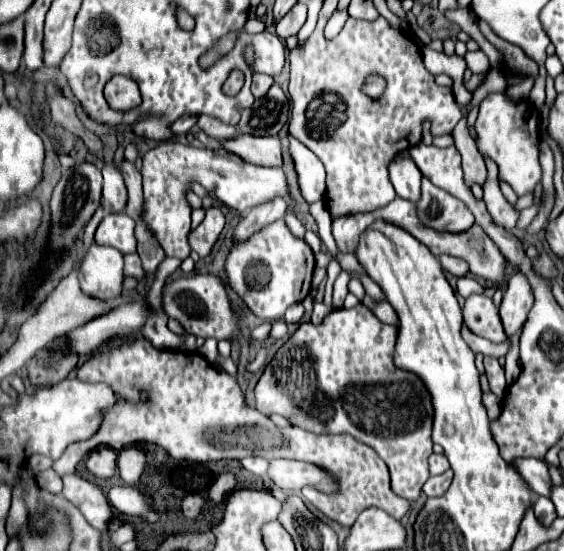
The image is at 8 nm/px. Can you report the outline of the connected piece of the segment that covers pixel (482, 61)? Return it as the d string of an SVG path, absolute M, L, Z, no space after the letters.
M468 51L464 59L466 59L468 69L472 73L488 73L488 69L490 69L490 61L488 61L488 57L482 51L476 51L476 53Z

